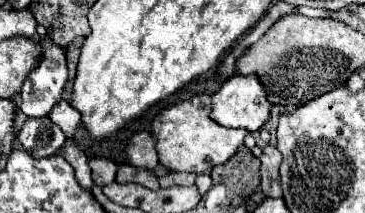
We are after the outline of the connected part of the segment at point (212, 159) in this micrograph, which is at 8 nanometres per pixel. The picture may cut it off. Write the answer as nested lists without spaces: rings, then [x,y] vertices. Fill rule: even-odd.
[[[195,95],[189,101],[181,101],[161,111],[151,123],[151,133],[157,137],[157,153],[161,165],[171,171],[191,171],[209,173],[211,167],[227,163],[243,145],[249,131],[239,131],[223,127],[209,119],[211,115],[211,95]]]

